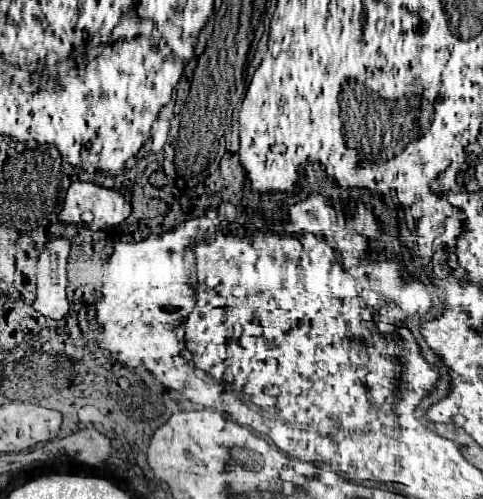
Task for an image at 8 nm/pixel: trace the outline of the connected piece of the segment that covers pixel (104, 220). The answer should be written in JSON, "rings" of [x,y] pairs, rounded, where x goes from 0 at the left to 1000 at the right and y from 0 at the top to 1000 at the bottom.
{"rings":[[[157,363],[137,387],[133,419],[120,443],[133,451],[166,451],[166,431],[178,423],[195,431],[190,447],[178,455],[186,463],[219,463],[248,451],[269,431],[269,407],[240,383]]]}

